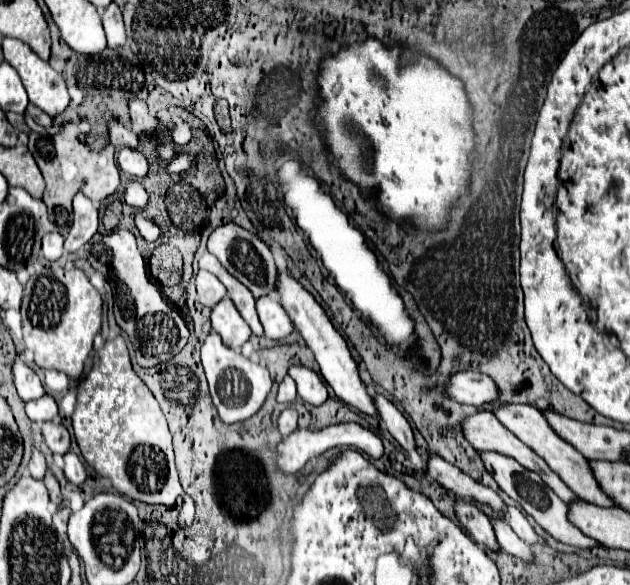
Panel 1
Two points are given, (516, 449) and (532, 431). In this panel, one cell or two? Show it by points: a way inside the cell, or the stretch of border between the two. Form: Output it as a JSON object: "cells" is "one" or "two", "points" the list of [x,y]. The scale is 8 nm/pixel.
{"cells":"two","points":[[492,411],[492,414],[514,436],[517,436],[518,440],[521,440],[538,456],[541,456],[542,460],[549,464],[549,467],[562,480]]}

